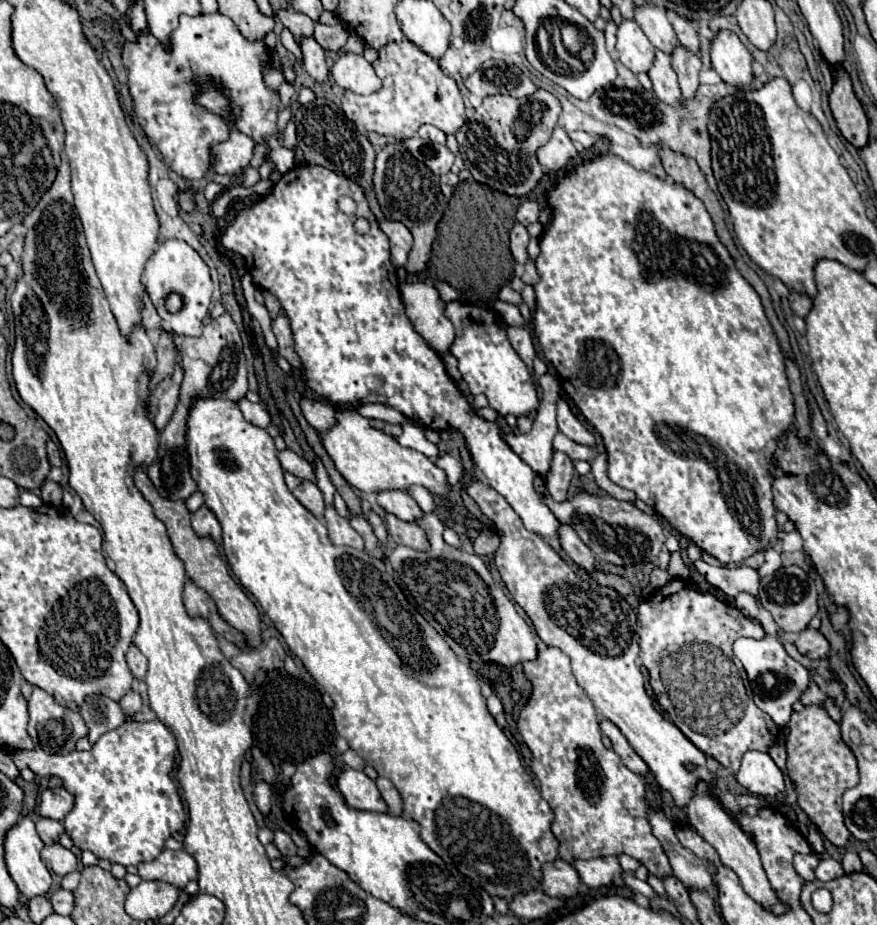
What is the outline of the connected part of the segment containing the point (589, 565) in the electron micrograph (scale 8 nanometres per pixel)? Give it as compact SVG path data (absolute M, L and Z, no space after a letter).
M560 526L560 544L566 550L566 554L586 572L594 572L598 570L596 558L592 554L592 550L588 550L588 546L584 546L584 542L580 542L580 538L576 538L576 532L570 526Z

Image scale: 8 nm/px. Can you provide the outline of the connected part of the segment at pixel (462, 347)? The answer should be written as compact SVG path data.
M448 302L444 308L444 316L454 324L456 338L450 346L450 354L458 360L458 370L468 384L472 396L486 394L490 408L494 408L502 416L522 416L530 410L538 408L538 396L534 390L532 376L520 356L512 350L504 326L498 322L492 310L464 304L464 302Z

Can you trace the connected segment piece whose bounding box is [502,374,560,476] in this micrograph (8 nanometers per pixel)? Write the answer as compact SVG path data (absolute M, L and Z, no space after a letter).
M540 376L542 386L542 404L538 408L536 420L528 434L504 434L504 442L526 462L536 473L545 476L550 470L552 456L552 438L558 432L556 426L556 402L560 400L560 384L554 376Z

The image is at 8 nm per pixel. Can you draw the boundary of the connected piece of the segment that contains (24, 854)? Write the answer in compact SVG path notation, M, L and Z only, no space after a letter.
M28 816L20 818L4 838L4 860L8 874L26 898L44 896L52 884L50 872L40 860L42 846L44 842L36 834L34 822Z

